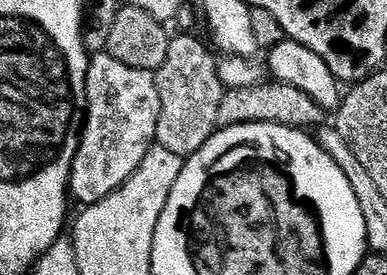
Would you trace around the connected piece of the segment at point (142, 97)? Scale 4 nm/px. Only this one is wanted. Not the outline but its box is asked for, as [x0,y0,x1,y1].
[68,51,162,206]

